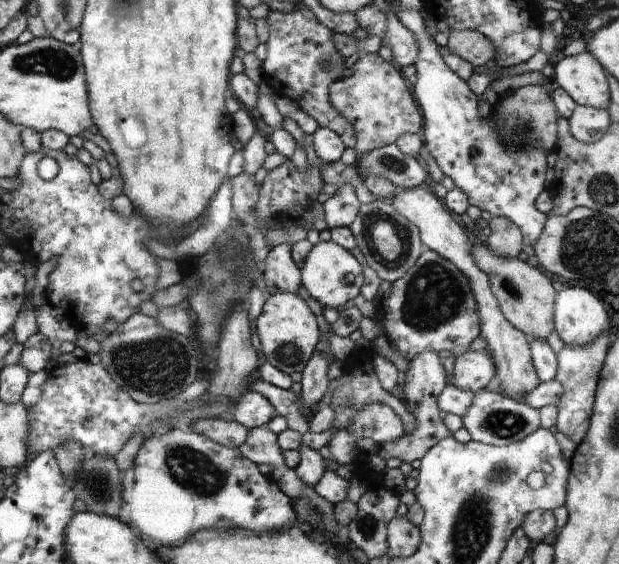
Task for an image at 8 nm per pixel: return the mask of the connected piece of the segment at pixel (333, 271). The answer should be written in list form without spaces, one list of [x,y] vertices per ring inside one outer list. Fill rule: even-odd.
[[[335,241],[319,242],[307,254],[301,268],[302,284],[310,293],[311,297],[319,301],[323,307],[341,307],[345,301],[351,301],[357,297],[361,285],[363,285],[363,271],[357,259],[344,247]]]

